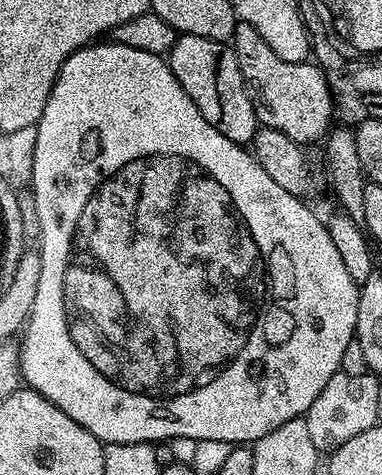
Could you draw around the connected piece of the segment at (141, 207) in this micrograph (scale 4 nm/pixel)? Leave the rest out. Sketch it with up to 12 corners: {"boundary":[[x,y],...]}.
{"boundary":[[167,59],[36,126],[20,374],[105,445],[305,415],[360,289]]}

